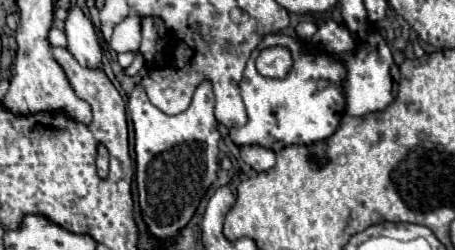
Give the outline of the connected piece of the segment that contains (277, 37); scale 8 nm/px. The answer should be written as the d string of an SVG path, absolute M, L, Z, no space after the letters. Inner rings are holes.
M269 34L261 40L261 44L255 48L255 52L251 54L243 80L241 80L241 96L247 108L247 124L241 128L231 128L231 140L237 146L245 146L245 144L259 144L263 148L269 148L269 144L279 144L279 146L291 146L291 144L299 144L299 146L309 146L313 142L321 142L325 138L329 138L337 126L341 124L341 118L345 116L345 98L341 94L341 80L345 76L345 68L341 62L335 62L329 54L325 52L309 52L303 54L303 44L293 38L293 36L285 36L285 34ZM269 46L285 46L291 52L293 58L293 66L289 70L289 74L281 80L273 80L273 78L265 78L255 70L255 58L261 50L269 48Z

